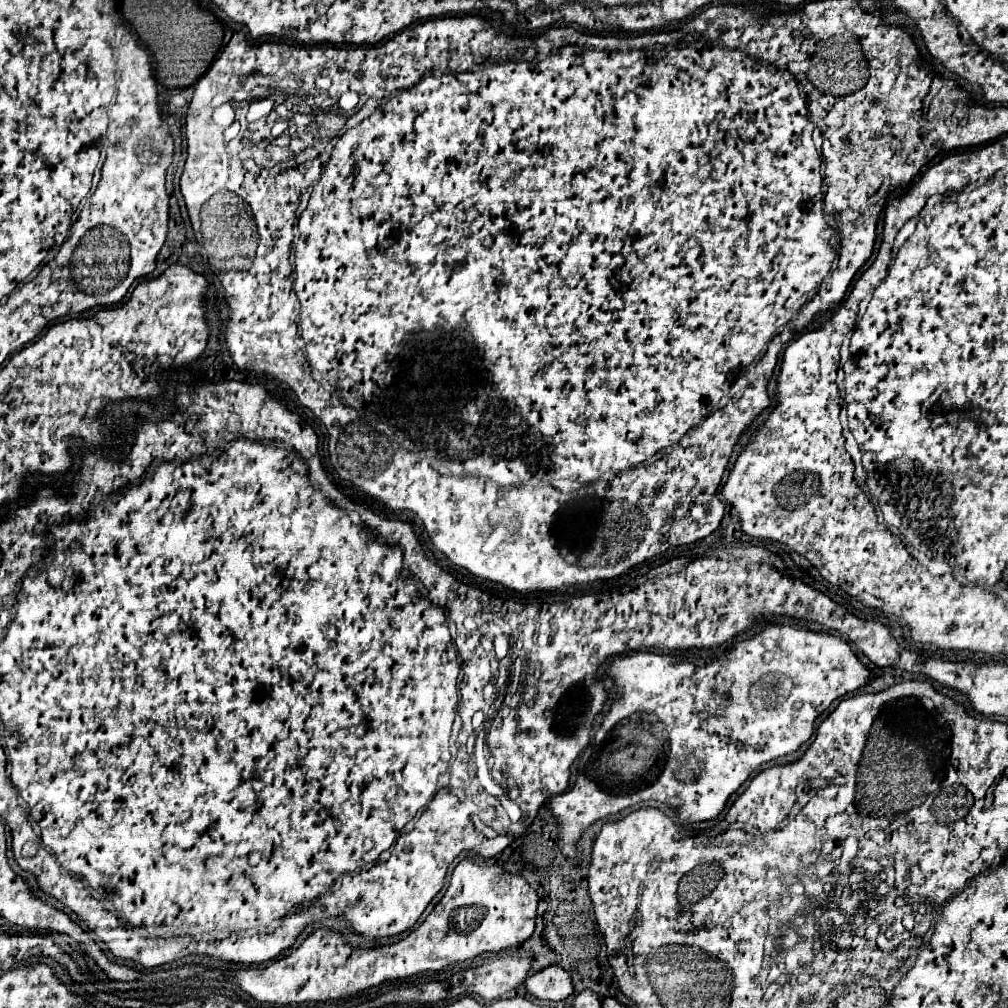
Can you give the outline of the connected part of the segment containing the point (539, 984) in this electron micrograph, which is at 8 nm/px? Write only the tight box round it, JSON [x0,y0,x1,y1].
[523,965,573,1001]

